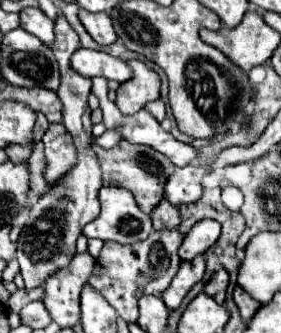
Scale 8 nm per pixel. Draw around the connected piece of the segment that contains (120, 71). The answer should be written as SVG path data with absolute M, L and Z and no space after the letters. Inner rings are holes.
M79 48L71 56L71 66L73 66L75 72L85 74L89 78L103 76L107 80L117 80L119 84L133 78L133 70L129 70L127 62L113 58L107 52L99 52L99 50Z

